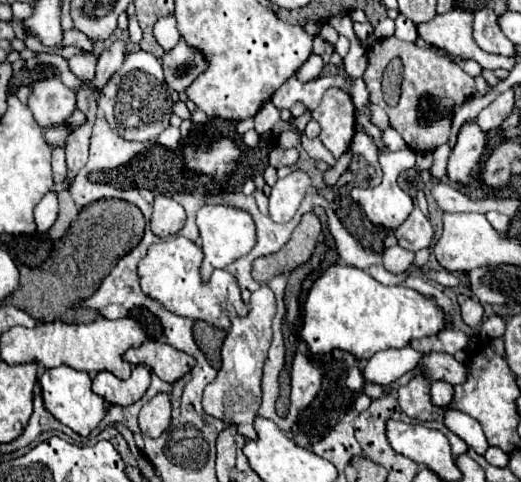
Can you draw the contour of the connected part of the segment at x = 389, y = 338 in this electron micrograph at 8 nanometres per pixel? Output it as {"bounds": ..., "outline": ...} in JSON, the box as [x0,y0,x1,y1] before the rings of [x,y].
{"bounds":[301,265,445,359],"outline":[[[331,265],[311,287],[303,305],[301,337],[311,353],[343,349],[357,359],[369,359],[377,351],[405,347],[411,339],[435,335],[445,327],[445,317],[433,299],[405,285],[383,285],[363,269]]]}

